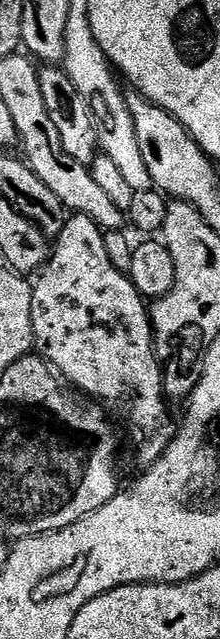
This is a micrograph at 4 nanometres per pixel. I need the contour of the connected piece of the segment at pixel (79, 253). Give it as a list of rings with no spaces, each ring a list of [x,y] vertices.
[[[71,214],[58,238],[54,239],[51,256],[46,266],[38,271],[31,288],[33,346],[38,357],[54,368],[68,387],[84,390],[79,392],[112,411],[115,409],[123,417],[135,458],[140,467],[146,468],[169,448],[175,439],[177,422],[171,419],[171,410],[167,407],[169,399],[163,392],[163,370],[155,358],[155,335],[151,333],[148,303],[137,292],[130,277],[109,260],[103,235],[104,231],[89,220],[89,216]]]

